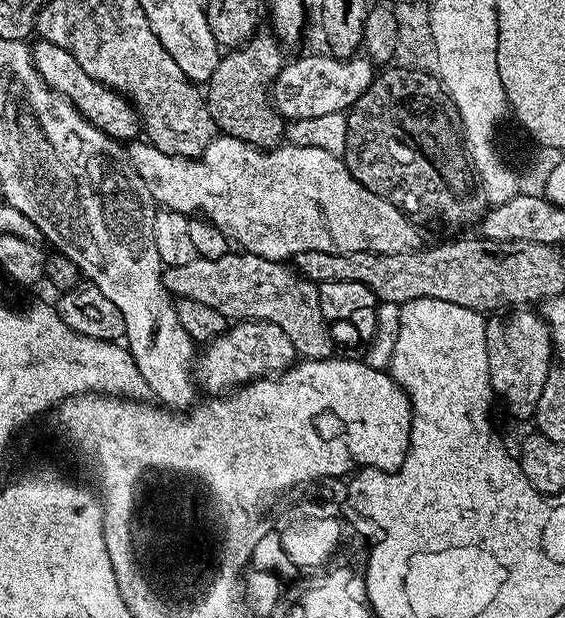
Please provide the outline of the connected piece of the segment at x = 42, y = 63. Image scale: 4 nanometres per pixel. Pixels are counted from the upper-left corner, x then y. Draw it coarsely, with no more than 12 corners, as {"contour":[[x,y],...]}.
{"contour":[[35,38],[36,73],[96,129],[140,135],[125,99],[80,69],[76,57]]}

